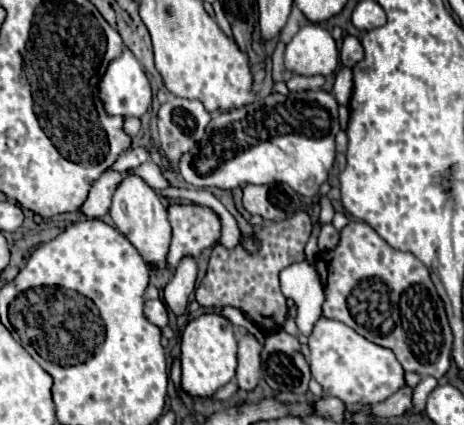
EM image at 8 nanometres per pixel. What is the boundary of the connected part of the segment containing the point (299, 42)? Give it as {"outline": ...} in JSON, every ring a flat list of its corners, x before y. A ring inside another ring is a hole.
{"outline":[[318,24,300,28,286,46,284,66,292,74,328,76,338,67,338,48,328,30]]}

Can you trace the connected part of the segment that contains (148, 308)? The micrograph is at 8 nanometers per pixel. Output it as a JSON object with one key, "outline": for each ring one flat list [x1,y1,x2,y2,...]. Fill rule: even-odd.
{"outline":[[146,300,144,302,144,314,158,328,164,328,168,324,168,310,160,300]]}

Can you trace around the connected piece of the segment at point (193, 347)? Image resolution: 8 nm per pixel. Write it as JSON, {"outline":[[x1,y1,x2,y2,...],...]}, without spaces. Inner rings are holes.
{"outline":[[202,314,188,322,182,332,182,390,190,396,212,396,234,378,237,342,232,324,220,314]]}

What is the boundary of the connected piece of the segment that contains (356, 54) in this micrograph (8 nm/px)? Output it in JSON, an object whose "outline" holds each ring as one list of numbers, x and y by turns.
{"outline":[[346,36,344,44,340,48,340,60,342,60,342,64,348,66,348,68,352,68,362,58,364,58,364,50,362,50,360,40,356,36]]}

